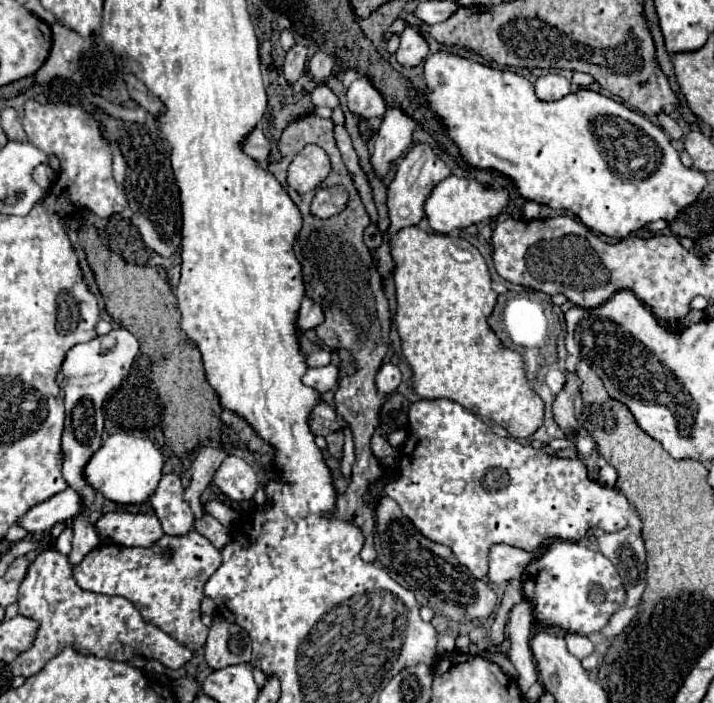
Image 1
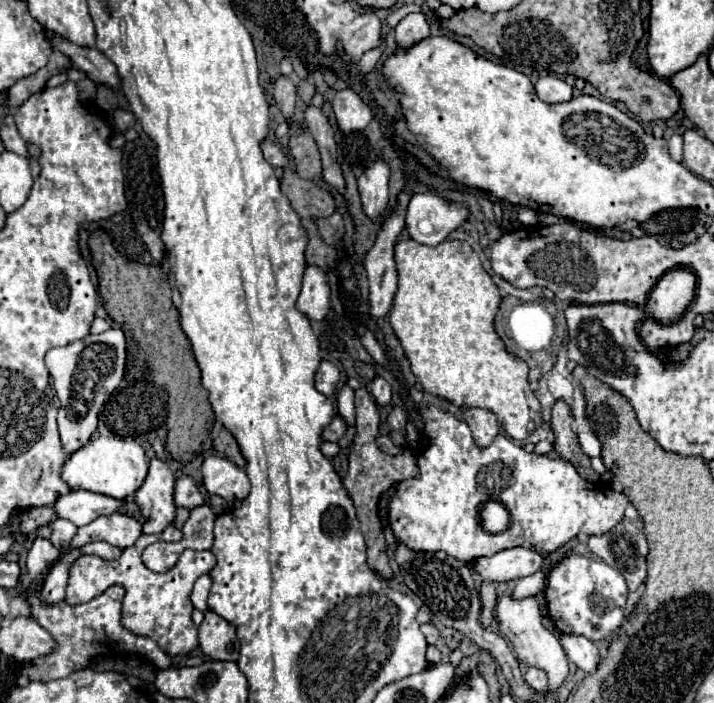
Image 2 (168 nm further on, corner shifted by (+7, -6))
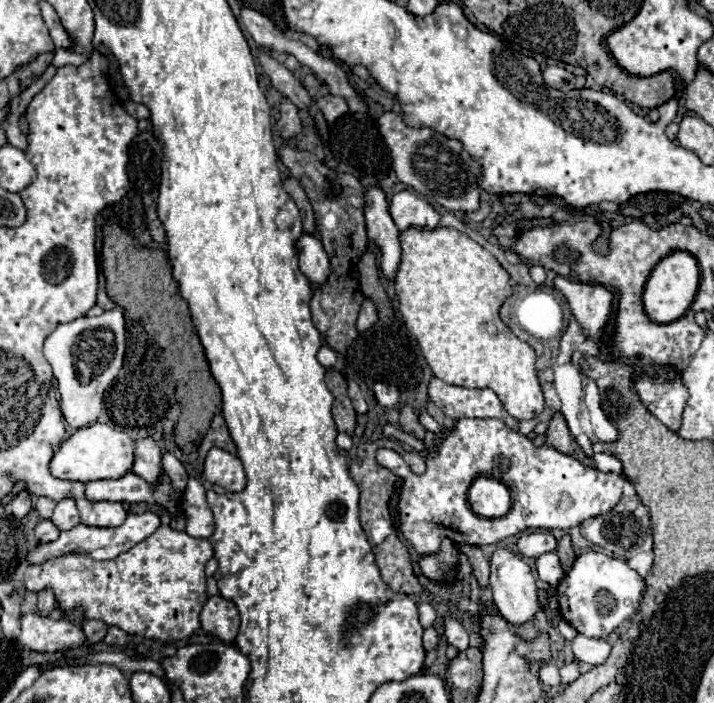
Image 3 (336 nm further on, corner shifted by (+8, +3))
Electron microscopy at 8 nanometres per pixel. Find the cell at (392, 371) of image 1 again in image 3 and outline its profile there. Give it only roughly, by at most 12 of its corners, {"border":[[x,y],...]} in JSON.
{"border":[[388,383],[374,385],[374,397],[384,409],[396,409],[400,393]]}

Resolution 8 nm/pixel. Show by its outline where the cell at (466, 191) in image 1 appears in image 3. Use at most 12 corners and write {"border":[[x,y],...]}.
{"border":[[408,189],[392,197],[400,231],[436,229],[438,211]]}

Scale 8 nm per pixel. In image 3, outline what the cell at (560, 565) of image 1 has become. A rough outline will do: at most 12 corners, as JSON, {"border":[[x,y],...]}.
{"border":[[588,551],[558,585],[560,613],[606,639],[638,611],[644,579]]}

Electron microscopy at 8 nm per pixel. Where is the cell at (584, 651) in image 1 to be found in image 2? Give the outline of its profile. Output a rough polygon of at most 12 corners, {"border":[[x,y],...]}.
{"border":[[563,634],[567,658],[583,672],[599,664],[597,646],[585,636]]}

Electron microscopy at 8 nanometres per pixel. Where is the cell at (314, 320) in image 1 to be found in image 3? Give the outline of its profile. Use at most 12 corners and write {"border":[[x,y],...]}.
{"border":[[316,235],[298,237],[302,273],[314,285],[330,275],[328,255]]}

